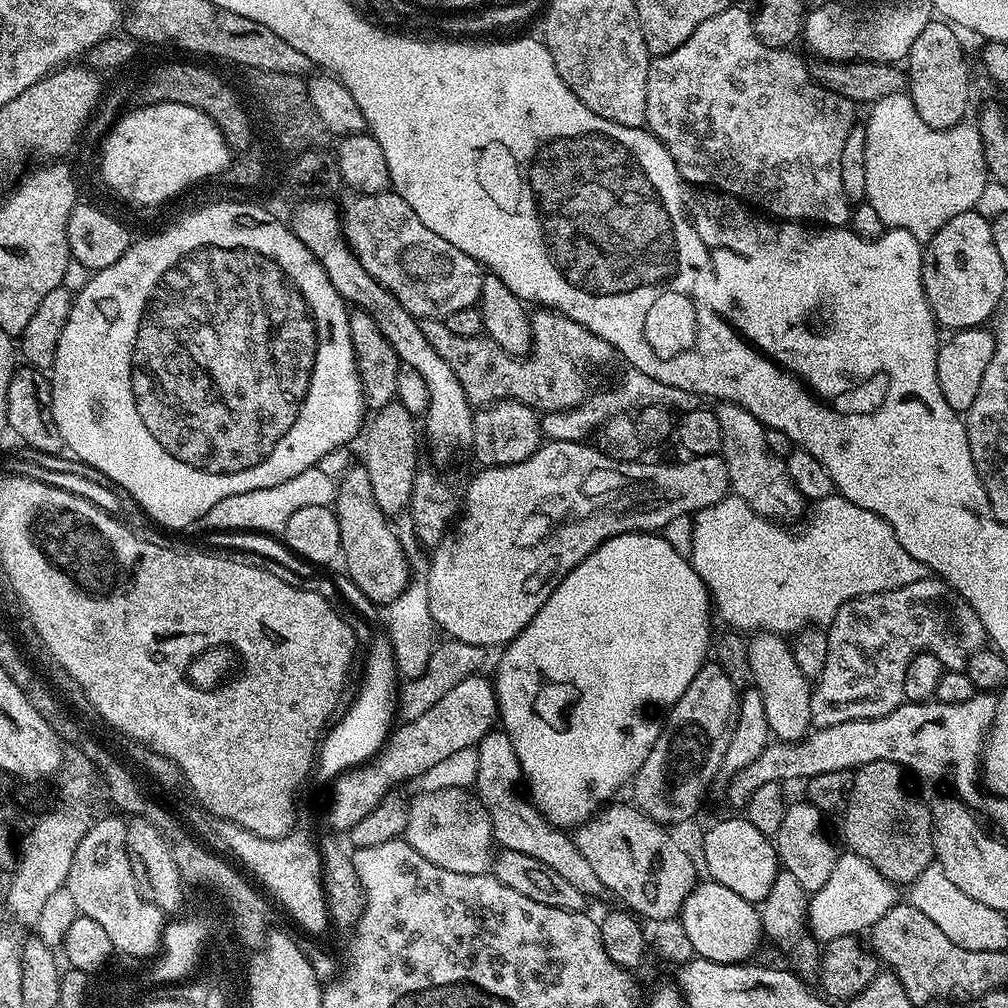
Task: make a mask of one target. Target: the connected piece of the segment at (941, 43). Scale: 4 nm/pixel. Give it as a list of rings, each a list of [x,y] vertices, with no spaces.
[[[934,18],[918,34],[914,46],[910,46],[906,57],[906,92],[912,97],[914,110],[918,110],[918,118],[926,122],[931,128],[953,128],[965,119],[968,112],[968,95],[972,92],[972,80],[968,77],[968,60],[964,57],[964,48],[956,37],[956,32],[948,24],[943,24],[943,19]]]

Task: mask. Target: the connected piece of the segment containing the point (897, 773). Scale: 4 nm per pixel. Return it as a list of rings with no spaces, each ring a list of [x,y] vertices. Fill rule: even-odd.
[[[885,760],[870,762],[866,766],[855,769],[852,778],[852,786],[848,792],[847,799],[844,801],[844,808],[842,811],[842,818],[844,818],[843,847],[847,849],[847,851],[853,852],[858,858],[866,858],[866,862],[870,862],[870,866],[874,866],[874,870],[881,872],[883,876],[888,877],[888,879],[897,886],[911,886],[918,878],[918,874],[922,874],[922,870],[926,870],[934,863],[934,857],[936,855],[936,848],[932,844],[932,811],[930,811],[927,803],[925,803],[921,797],[919,800],[919,798],[908,789],[908,784],[904,781],[904,776],[906,777],[905,769],[894,762],[886,762]]]

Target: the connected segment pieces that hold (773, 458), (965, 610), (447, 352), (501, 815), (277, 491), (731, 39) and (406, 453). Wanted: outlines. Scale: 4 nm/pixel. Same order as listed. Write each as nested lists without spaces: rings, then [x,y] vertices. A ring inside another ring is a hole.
[[[720,402],[715,405],[714,411],[718,418],[718,426],[722,426],[722,446],[719,455],[723,456],[726,462],[731,491],[738,498],[742,498],[742,502],[746,502],[750,510],[762,514],[767,520],[799,521],[806,512],[805,498],[798,486],[790,482],[785,457],[774,454],[774,450],[766,446],[764,425],[758,422],[758,418],[754,418],[754,414],[750,414],[750,410],[737,404]]]
[[[939,578],[910,582],[910,586],[844,601],[844,605],[838,610],[838,614],[834,614],[832,623],[826,628],[828,633],[826,666],[822,666],[822,674],[814,681],[810,698],[810,718],[813,725],[816,728],[825,728],[838,726],[838,722],[882,718],[890,714],[890,710],[894,710],[899,704],[905,703],[906,666],[910,666],[910,658],[914,658],[917,652],[925,651],[927,648],[927,651],[933,652],[946,666],[951,665],[951,660],[959,658],[960,636],[956,633],[956,627],[959,626],[960,620],[956,615],[964,616],[962,652],[967,657],[985,647],[984,627],[972,607],[960,599],[960,595],[953,592],[949,584]]]
[[[536,310],[531,318],[532,351],[523,358],[511,356],[498,346],[498,342],[483,334],[458,338],[458,334],[446,330],[443,320],[422,320],[420,325],[426,342],[438,350],[438,358],[443,358],[450,370],[454,370],[458,382],[462,382],[469,404],[495,406],[502,400],[521,400],[540,414],[578,407],[590,395],[592,378],[589,372],[593,368],[604,368],[612,359],[617,359],[616,349],[561,312]]]
[[[503,730],[486,733],[475,750],[478,766],[474,791],[482,806],[486,806],[486,814],[490,814],[495,843],[500,848],[518,850],[518,854],[538,858],[542,866],[550,866],[550,870],[562,874],[562,878],[572,883],[585,898],[601,895],[604,892],[602,882],[598,882],[598,874],[594,874],[590,862],[582,858],[582,850],[576,848],[575,839],[549,822],[522,791],[524,771],[518,762],[518,754],[514,754],[514,742],[510,742],[508,733]]]
[[[319,466],[307,468],[295,475],[290,482],[279,483],[278,486],[266,487],[263,490],[246,490],[246,494],[230,494],[230,498],[222,498],[222,502],[214,502],[210,510],[206,510],[202,521],[209,533],[217,532],[255,532],[268,535],[279,535],[290,520],[291,514],[303,506],[331,507],[335,503],[337,481],[322,472]]]
[[[733,6],[720,14],[714,14],[678,50],[670,50],[670,54],[655,57],[649,66],[649,78],[646,79],[646,118],[645,125],[652,135],[659,138],[662,146],[670,150],[670,158],[674,158],[674,166],[682,174],[682,178],[693,186],[707,186],[720,194],[727,194],[748,206],[755,206],[763,210],[769,217],[779,221],[791,220],[793,222],[811,222],[816,226],[829,228],[842,228],[849,223],[850,202],[842,190],[842,146],[846,142],[846,134],[857,123],[857,105],[847,100],[842,94],[834,94],[829,88],[817,84],[812,79],[809,69],[800,65],[798,57],[788,48],[771,48],[758,38],[753,28],[752,15],[748,10]]]
[[[393,402],[375,409],[366,424],[362,463],[366,474],[370,474],[370,490],[374,490],[374,502],[378,502],[384,515],[389,518],[395,517],[395,512],[400,512],[403,508],[405,511],[412,498],[412,487],[418,471],[415,422],[417,424],[406,406]]]

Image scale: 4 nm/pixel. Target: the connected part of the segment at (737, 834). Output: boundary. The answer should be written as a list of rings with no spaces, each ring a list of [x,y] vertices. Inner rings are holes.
[[[732,814],[729,820],[720,820],[704,836],[704,864],[708,867],[707,875],[722,886],[734,890],[741,898],[753,902],[762,902],[774,886],[774,878],[781,872],[776,859],[776,846],[769,837],[750,821]]]

